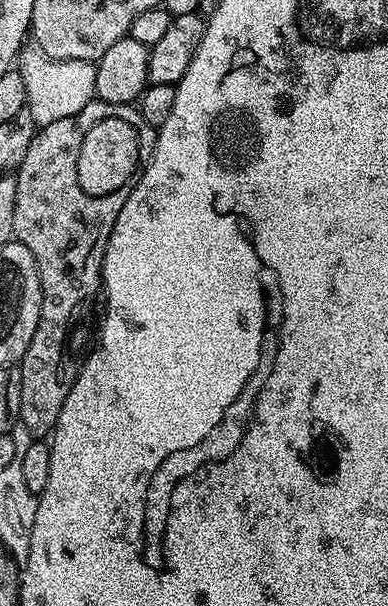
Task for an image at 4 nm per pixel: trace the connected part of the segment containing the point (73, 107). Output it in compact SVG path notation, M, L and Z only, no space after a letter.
M34 48L23 49L16 69L24 76L26 109L29 110L35 127L41 128L56 120L76 116L80 108L95 101L96 65L84 60L56 60Z

